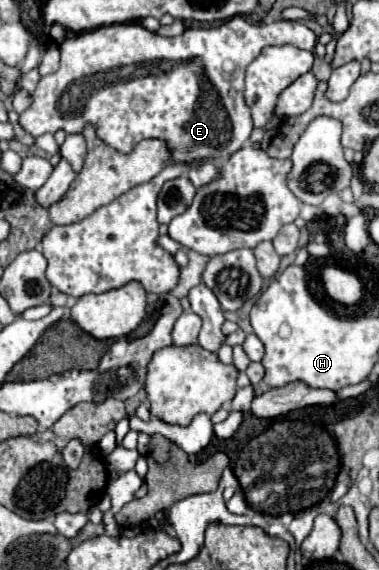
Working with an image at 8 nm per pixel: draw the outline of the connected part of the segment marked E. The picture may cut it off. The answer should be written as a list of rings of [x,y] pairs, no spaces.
[[[242,16],[230,18],[226,20],[222,26],[218,28],[188,28],[184,34],[174,36],[174,38],[166,38],[160,36],[156,32],[146,30],[144,26],[140,26],[138,22],[126,22],[126,24],[112,24],[112,26],[100,26],[96,30],[88,30],[82,36],[76,38],[66,38],[64,44],[60,46],[60,68],[54,74],[48,74],[44,78],[40,78],[36,92],[34,92],[34,100],[32,104],[20,114],[18,124],[32,136],[42,136],[46,132],[54,134],[56,130],[66,130],[68,134],[76,134],[82,132],[84,124],[94,124],[98,136],[112,148],[116,148],[118,152],[130,152],[140,140],[148,138],[148,136],[164,136],[164,140],[172,140],[172,148],[176,148],[176,160],[172,162],[192,162],[192,160],[226,160],[232,152],[236,152],[238,148],[242,148],[242,144],[250,138],[250,132],[254,128],[252,124],[252,114],[250,108],[244,100],[244,70],[246,66],[260,54],[262,48],[266,46],[282,46],[282,44],[292,44],[304,50],[312,50],[316,44],[316,36],[310,28],[306,28],[302,22],[290,22],[290,20],[280,20],[274,24],[250,24],[246,22]]]

